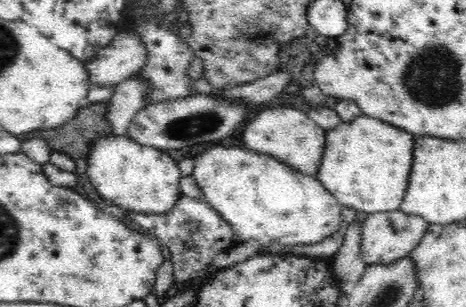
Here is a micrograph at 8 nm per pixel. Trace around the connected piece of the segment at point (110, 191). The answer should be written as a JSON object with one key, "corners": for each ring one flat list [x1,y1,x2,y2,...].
{"corners":[[96,135,86,158,86,176,90,178,90,184,100,197,124,211,164,216,174,210,178,198,182,196,178,182,183,174,174,158,163,150,138,144,130,135]]}

